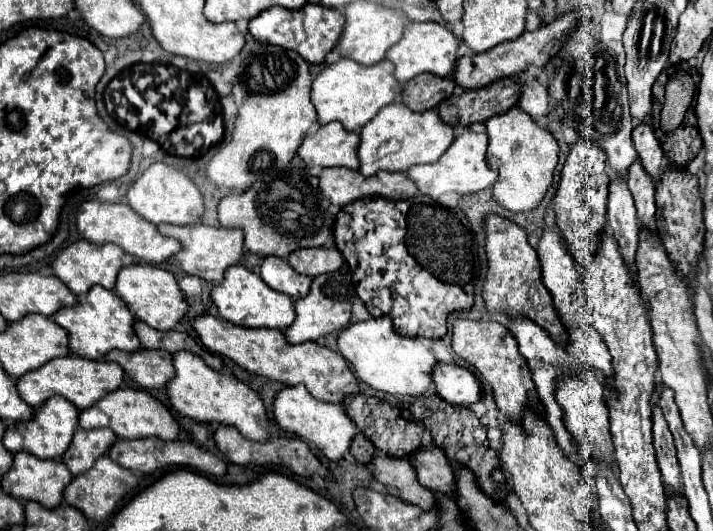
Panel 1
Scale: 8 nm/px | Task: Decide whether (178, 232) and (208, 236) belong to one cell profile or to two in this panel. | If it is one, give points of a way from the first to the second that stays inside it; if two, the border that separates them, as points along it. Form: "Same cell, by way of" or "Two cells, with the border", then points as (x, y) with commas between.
Same cell, by way of (188, 241)

